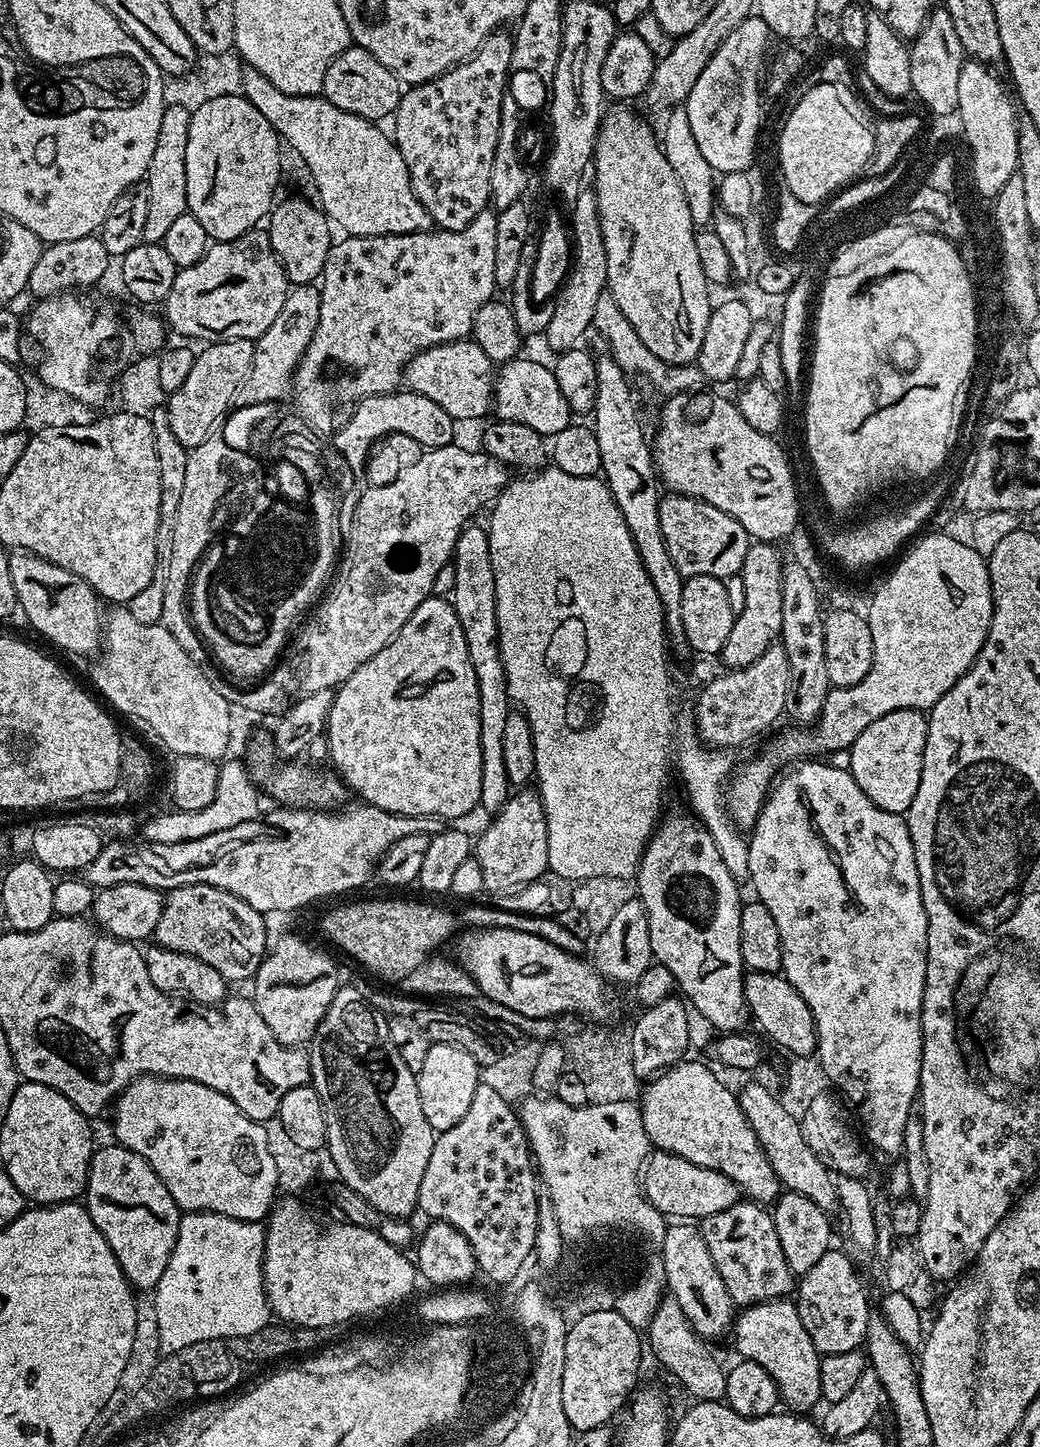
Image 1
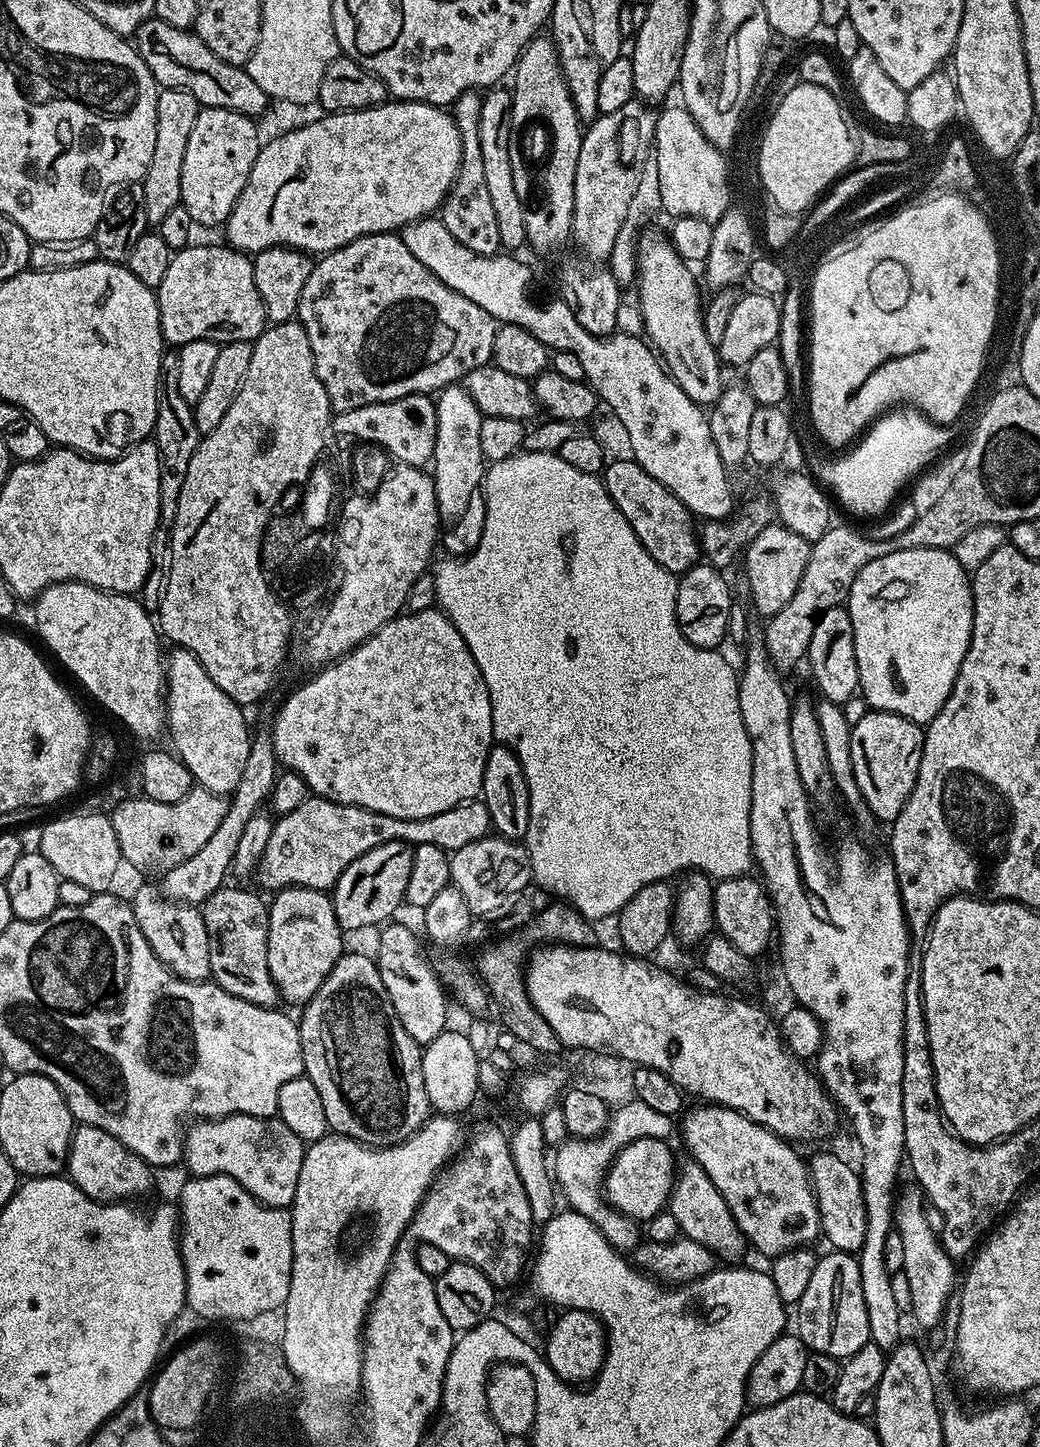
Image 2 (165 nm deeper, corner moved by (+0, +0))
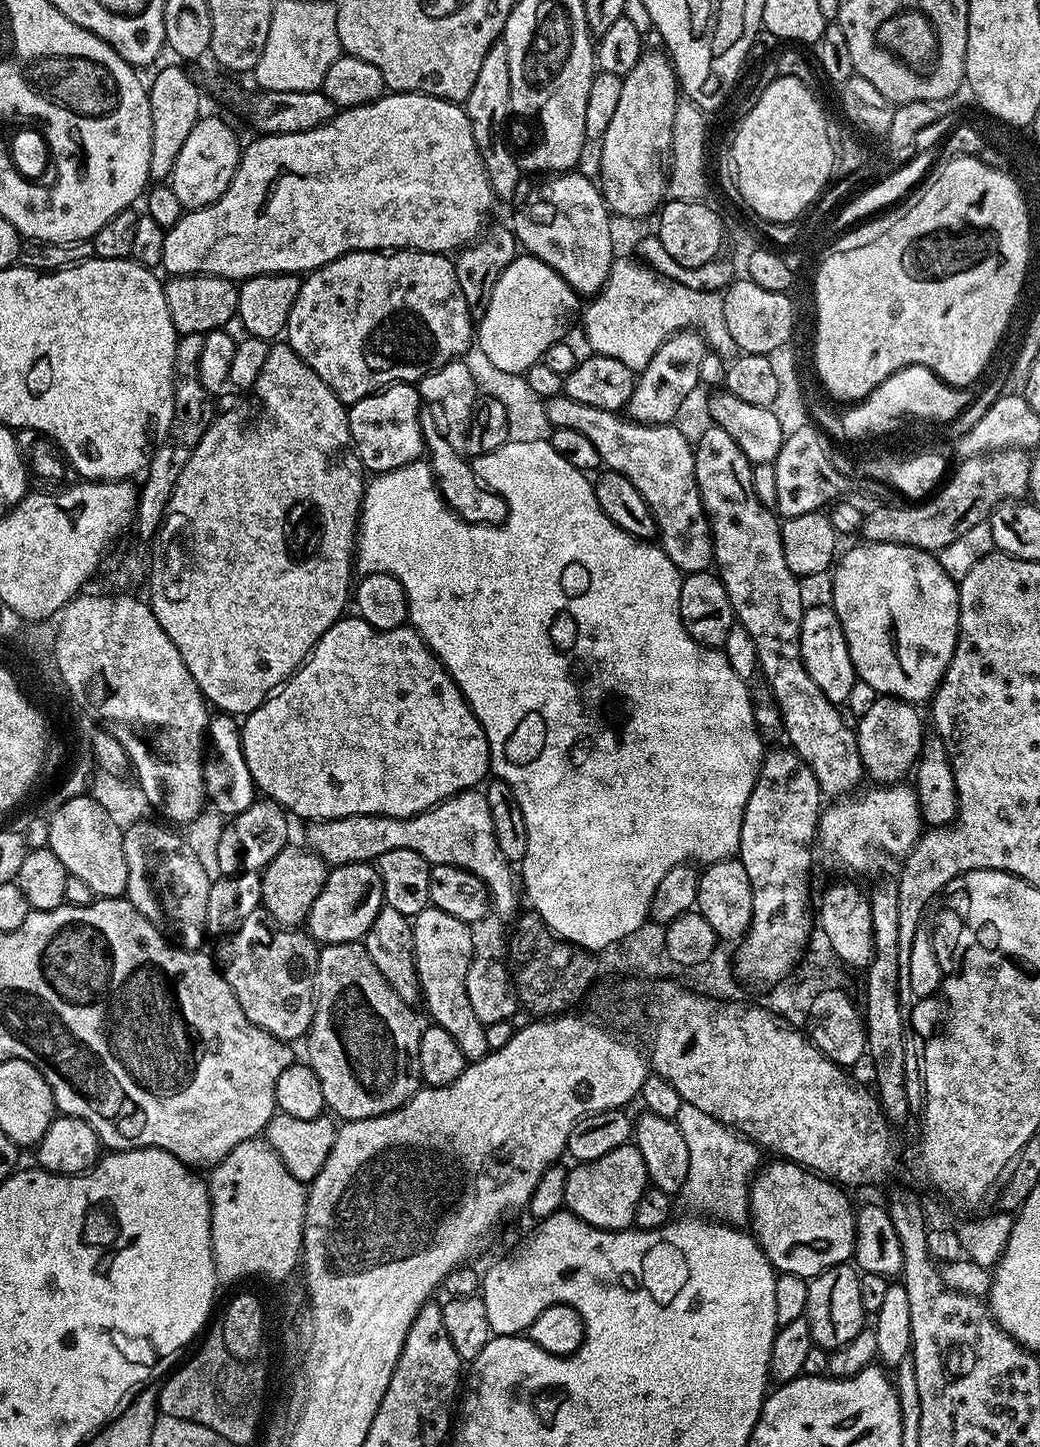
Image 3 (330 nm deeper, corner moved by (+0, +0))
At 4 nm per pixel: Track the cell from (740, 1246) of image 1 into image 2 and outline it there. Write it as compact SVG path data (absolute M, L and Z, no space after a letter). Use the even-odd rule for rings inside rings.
M684 1158L679 1161L676 1181L668 1199L667 1211L674 1214L680 1231L685 1237L708 1248L721 1261L739 1261L736 1259L743 1254L744 1248L746 1249L744 1235L740 1233L739 1226L736 1225L730 1214L730 1206L726 1206L726 1198L722 1198L722 1194L718 1194L714 1182L710 1182L706 1170L702 1170L702 1166L698 1166L698 1162L694 1159Z

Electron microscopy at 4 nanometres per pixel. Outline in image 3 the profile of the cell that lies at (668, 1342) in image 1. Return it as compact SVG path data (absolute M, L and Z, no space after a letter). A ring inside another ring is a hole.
M684 1102L679 1107L675 1122L682 1133L682 1138L685 1139L686 1150L690 1153L689 1173L686 1176L686 1182L677 1193L677 1203L688 1204L692 1207L689 1209L729 1223L733 1227L745 1227L750 1218L751 1182L762 1164L762 1159L760 1160L762 1152L759 1145L690 1103Z

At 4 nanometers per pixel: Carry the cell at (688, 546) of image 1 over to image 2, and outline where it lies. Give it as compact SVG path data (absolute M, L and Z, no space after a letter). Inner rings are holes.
M635 460L609 463L602 473L604 488L610 494L614 506L622 510L622 518L630 522L634 534L638 534L638 542L667 572L683 574L701 559L698 524L688 508L662 486Z

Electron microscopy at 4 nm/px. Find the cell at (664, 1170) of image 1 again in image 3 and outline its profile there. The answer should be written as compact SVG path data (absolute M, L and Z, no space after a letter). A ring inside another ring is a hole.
M632 1142L618 1146L618 1150L610 1150L610 1154L594 1162L577 1163L567 1171L563 1207L592 1228L627 1229L632 1224L634 1210L638 1210L638 1198L642 1198L650 1186L646 1162Z

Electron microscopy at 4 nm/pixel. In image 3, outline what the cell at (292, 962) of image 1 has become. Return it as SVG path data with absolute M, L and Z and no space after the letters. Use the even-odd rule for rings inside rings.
M289 842L282 851L270 861L263 871L260 872L262 882L262 906L274 918L278 918L280 924L300 926L308 919L308 911L318 898L327 882L330 871L329 865L325 864L319 853L303 843Z

